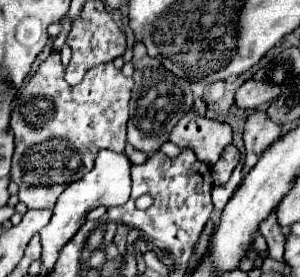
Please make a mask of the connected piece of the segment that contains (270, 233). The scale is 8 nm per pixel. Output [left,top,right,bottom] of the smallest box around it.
[260,212,284,260]

